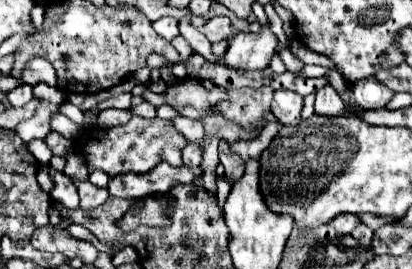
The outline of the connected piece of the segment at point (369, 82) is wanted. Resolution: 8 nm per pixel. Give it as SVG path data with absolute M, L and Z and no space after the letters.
M366 78L366 80L358 80L358 84L354 84L354 98L362 108L382 108L386 106L394 92L390 92L384 84L380 84L376 78Z

